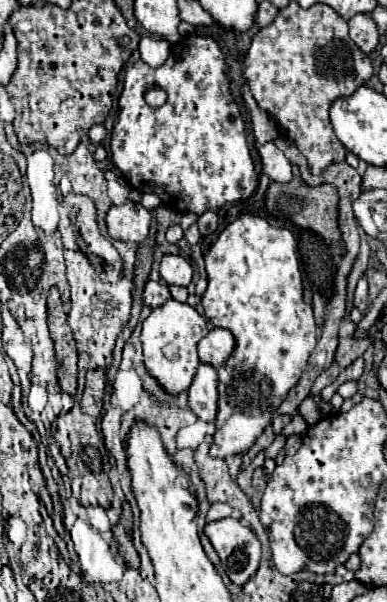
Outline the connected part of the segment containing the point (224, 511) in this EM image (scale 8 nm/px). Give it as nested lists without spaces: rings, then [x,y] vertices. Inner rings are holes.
[[[211,503],[211,509],[207,513],[207,521],[217,521],[225,519],[231,515],[231,507],[227,503]]]

